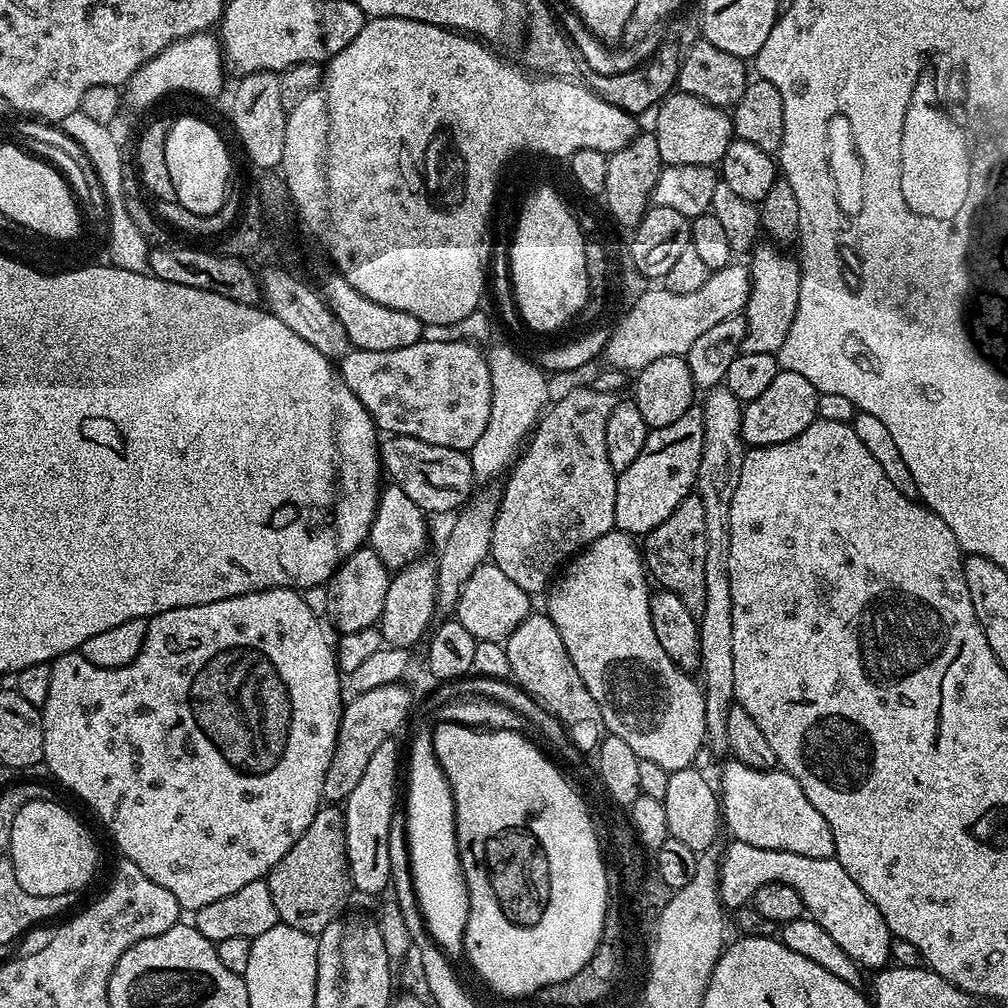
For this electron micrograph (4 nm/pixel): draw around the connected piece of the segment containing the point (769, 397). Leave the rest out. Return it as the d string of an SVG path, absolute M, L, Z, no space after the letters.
M780 371L774 378L774 382L770 382L770 387L761 396L743 405L740 433L745 445L761 448L790 442L790 438L798 438L802 430L806 430L818 419L816 415L817 395L815 386L806 382L802 374Z

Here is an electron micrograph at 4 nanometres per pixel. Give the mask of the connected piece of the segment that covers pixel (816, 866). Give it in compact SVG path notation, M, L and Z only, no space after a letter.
M732 840L720 857L720 903L733 910L747 905L756 891L767 884L781 884L798 890L805 913L822 926L838 942L842 950L861 969L879 970L889 963L894 937L886 926L886 918L878 914L878 906L862 894L862 886L842 870L836 859L806 858L806 854L790 854L790 850L766 850L750 846L750 842Z

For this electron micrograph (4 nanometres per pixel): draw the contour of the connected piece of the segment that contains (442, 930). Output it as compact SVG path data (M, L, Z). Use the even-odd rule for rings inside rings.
M426 726L415 734L406 756L408 790L404 839L411 856L415 896L432 940L444 950L446 956L459 957L463 953L466 922L469 920L469 890L457 850L456 807L452 787L434 752L431 727Z

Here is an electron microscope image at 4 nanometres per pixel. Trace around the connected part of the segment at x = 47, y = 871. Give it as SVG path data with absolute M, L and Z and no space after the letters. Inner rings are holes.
M55 799L26 802L26 806L22 806L22 810L18 810L18 815L14 817L14 826L6 832L7 855L14 866L14 874L18 874L18 886L22 886L22 890L31 896L79 893L79 888L86 887L96 872L96 844L87 826L70 809L56 803Z

